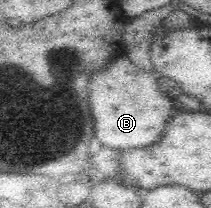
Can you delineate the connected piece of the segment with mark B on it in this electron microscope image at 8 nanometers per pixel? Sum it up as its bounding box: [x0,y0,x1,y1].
[88,52,176,151]

